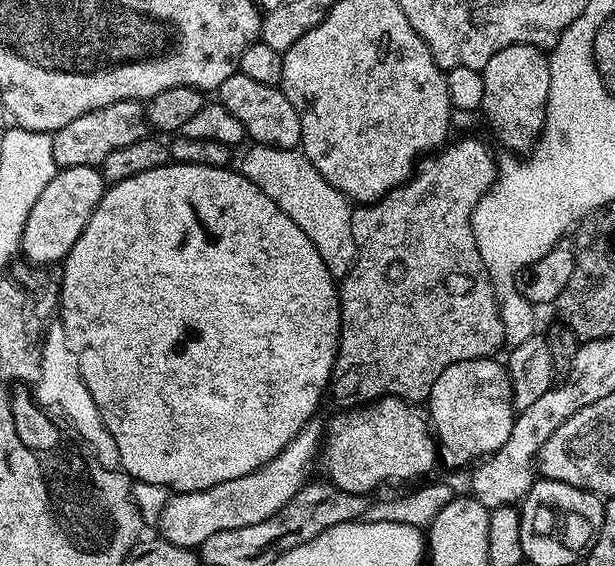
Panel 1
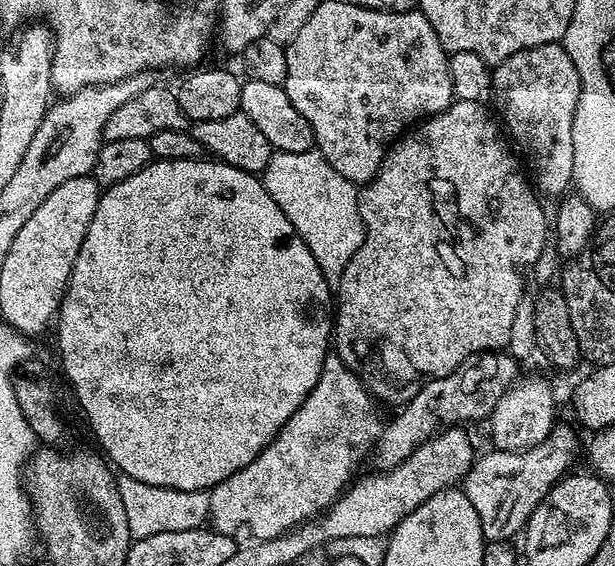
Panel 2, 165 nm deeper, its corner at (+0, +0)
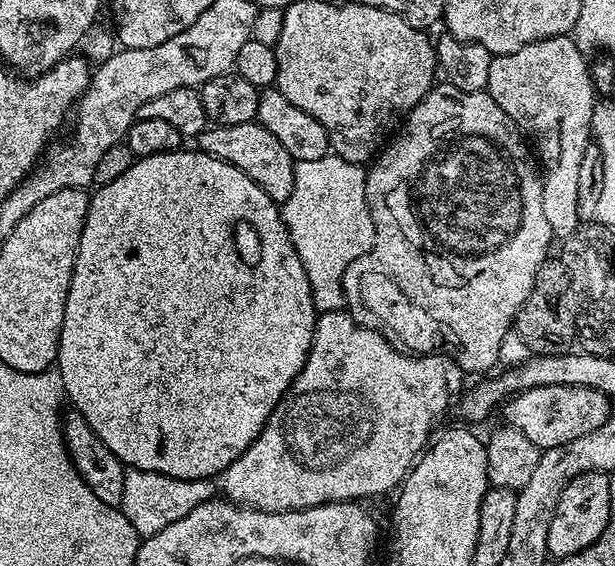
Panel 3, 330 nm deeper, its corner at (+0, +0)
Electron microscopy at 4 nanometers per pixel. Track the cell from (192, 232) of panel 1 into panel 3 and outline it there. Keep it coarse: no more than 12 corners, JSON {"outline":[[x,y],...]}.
{"outline":[[150,154],[88,201],[54,367],[216,478],[310,354],[281,209]]}

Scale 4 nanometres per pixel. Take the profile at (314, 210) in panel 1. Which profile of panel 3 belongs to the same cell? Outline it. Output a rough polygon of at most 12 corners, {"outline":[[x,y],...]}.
{"outline":[[296,161],[282,205],[317,313],[374,246],[366,172]]}

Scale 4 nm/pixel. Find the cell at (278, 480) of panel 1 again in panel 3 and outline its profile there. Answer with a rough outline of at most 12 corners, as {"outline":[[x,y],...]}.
{"outline":[[346,310],[223,472],[243,508],[395,489],[461,395]]}

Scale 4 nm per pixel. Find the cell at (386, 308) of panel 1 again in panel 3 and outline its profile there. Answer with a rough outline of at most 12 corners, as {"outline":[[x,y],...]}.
{"outline":[[487,90],[371,161],[346,311],[491,373],[554,243]]}

